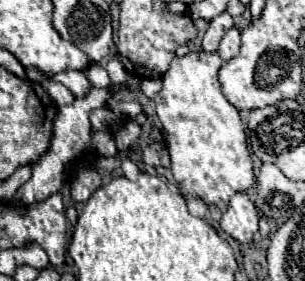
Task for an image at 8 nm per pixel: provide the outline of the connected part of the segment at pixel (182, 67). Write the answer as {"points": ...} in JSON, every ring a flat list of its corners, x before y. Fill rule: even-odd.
{"points":[[199,50,185,56,175,56,163,76,163,88,153,102,167,134,171,172,181,192,225,210,231,194,249,190,255,184,255,176,239,110,227,102,217,80,221,64,223,60,217,50]]}

